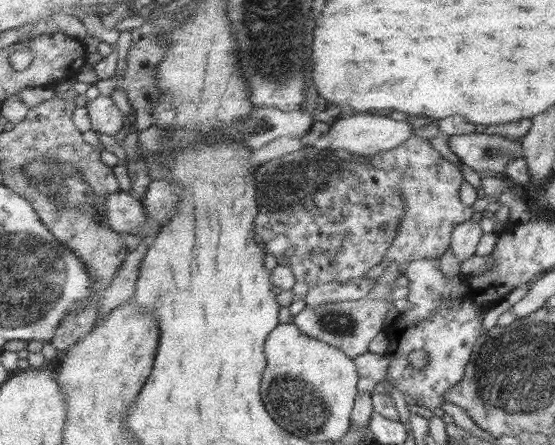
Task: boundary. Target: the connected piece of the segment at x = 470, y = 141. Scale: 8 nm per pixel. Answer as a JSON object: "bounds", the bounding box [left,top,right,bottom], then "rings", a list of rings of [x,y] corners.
{"bounds":[447,132,522,174],"rings":[[[487,132],[447,136],[447,144],[451,150],[462,159],[465,165],[472,167],[479,174],[486,169],[504,174],[508,164],[519,156],[520,143],[522,143],[520,140],[512,140],[496,134],[492,136]]]}

